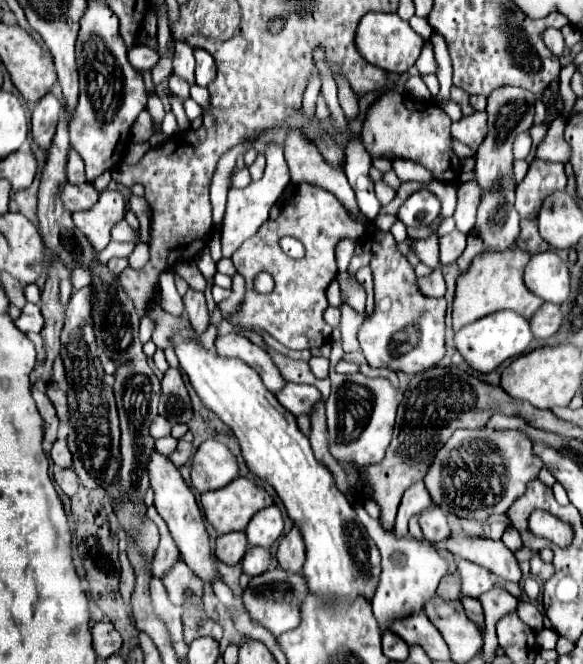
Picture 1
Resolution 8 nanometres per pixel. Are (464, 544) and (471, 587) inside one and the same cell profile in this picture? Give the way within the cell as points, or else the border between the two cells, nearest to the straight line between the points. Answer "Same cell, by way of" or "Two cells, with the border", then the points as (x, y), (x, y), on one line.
Two cells, with the border (456, 560), (471, 561), (471, 563), (476, 563), (477, 565), (481, 565), (482, 567), (487, 567), (491, 572)

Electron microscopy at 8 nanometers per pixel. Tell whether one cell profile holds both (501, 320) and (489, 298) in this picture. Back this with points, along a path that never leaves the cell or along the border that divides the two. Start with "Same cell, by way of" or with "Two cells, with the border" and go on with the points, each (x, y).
Two cells, with the border (455, 334), (458, 334), (462, 327), (501, 310), (515, 311), (529, 320)

